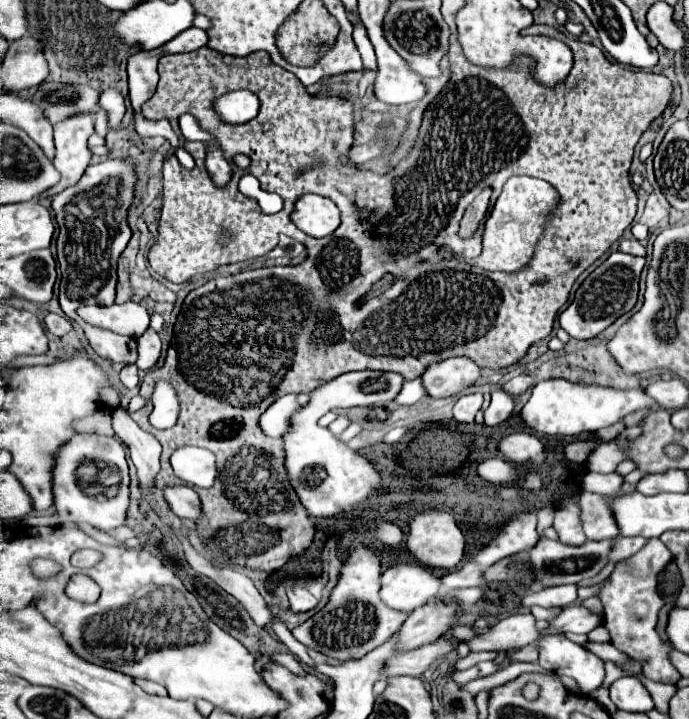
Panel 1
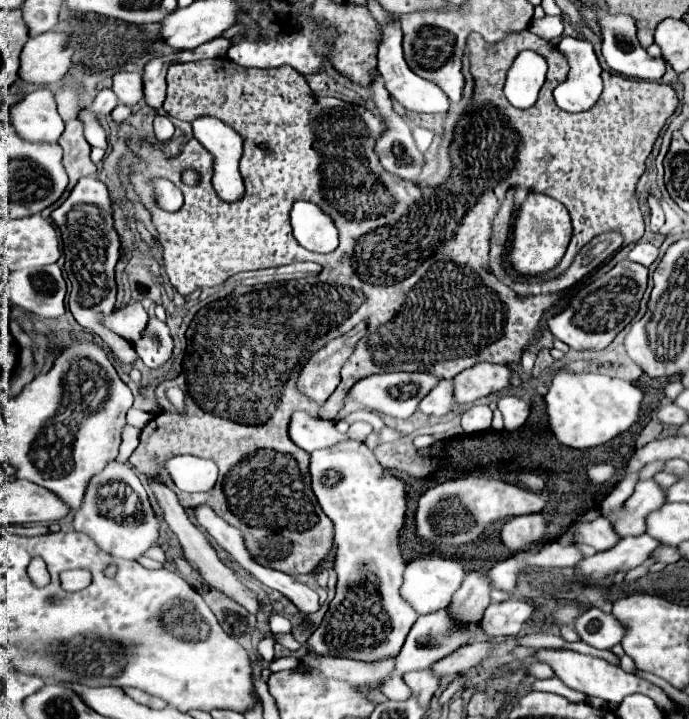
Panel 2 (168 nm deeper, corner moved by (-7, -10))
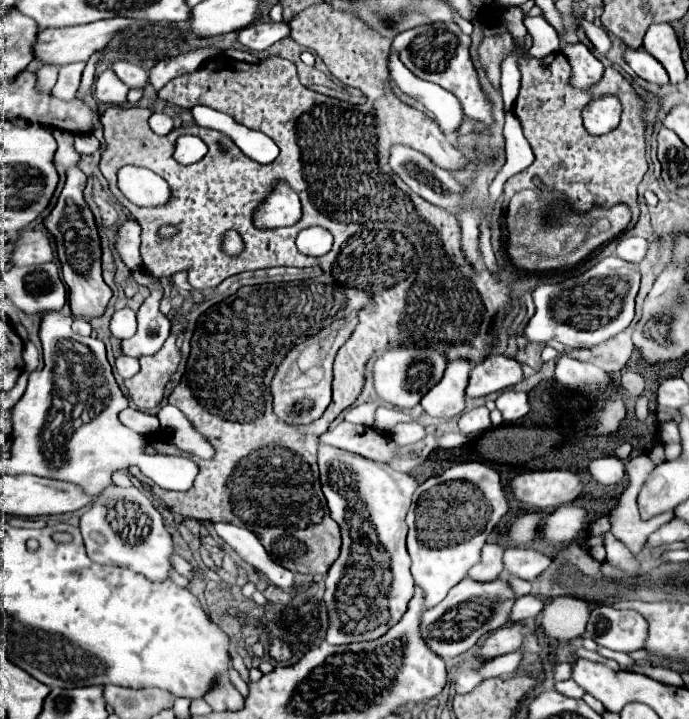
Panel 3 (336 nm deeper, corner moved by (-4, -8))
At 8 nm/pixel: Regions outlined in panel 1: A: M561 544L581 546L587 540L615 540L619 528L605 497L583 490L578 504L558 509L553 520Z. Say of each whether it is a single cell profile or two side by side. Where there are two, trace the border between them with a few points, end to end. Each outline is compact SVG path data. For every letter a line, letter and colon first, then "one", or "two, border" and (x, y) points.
A: two, border (578, 504), (580, 525), (587, 539)

